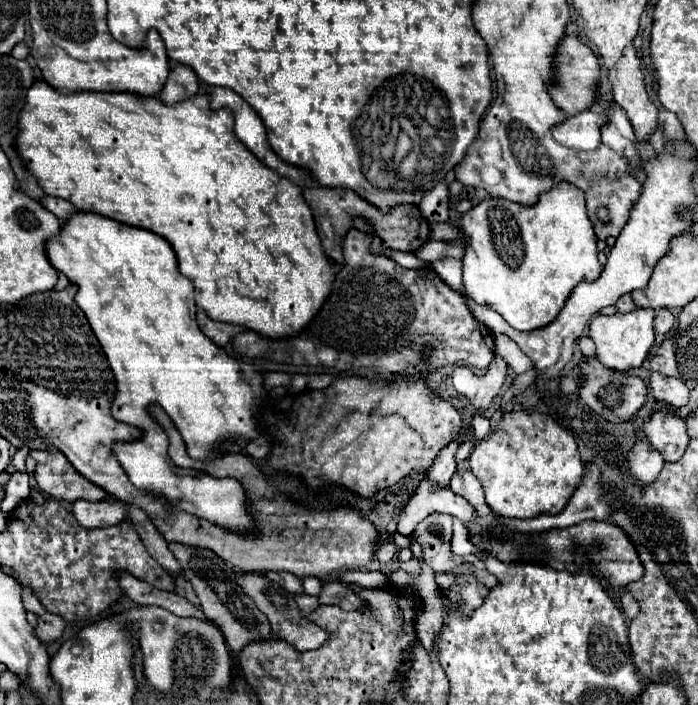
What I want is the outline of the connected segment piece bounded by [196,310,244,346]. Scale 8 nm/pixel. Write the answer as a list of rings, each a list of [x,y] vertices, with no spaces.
[[[198,310],[198,314],[196,314],[196,322],[198,322],[198,326],[202,328],[202,332],[204,332],[210,340],[214,340],[214,344],[218,344],[218,346],[226,346],[236,334],[244,332],[242,326],[224,324],[224,322],[214,322],[214,320],[210,320],[210,318],[208,318],[204,312],[200,312],[200,310]]]

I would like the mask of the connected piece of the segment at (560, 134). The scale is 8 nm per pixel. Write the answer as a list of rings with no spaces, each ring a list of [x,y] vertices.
[[[592,110],[568,118],[564,124],[552,128],[556,142],[572,150],[596,150],[600,146],[600,130],[606,124],[606,114]]]

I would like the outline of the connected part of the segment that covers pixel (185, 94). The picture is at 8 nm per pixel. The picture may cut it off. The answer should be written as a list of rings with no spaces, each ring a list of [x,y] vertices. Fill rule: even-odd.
[[[174,66],[170,70],[170,76],[166,80],[164,90],[160,92],[160,100],[166,104],[178,104],[182,100],[188,100],[190,96],[198,94],[198,76],[188,66]]]

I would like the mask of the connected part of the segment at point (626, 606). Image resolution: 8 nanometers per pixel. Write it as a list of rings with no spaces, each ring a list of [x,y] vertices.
[[[626,588],[624,592],[622,592],[622,596],[620,596],[620,608],[622,608],[622,612],[632,620],[636,614],[638,614],[638,602],[630,596],[630,590]]]

